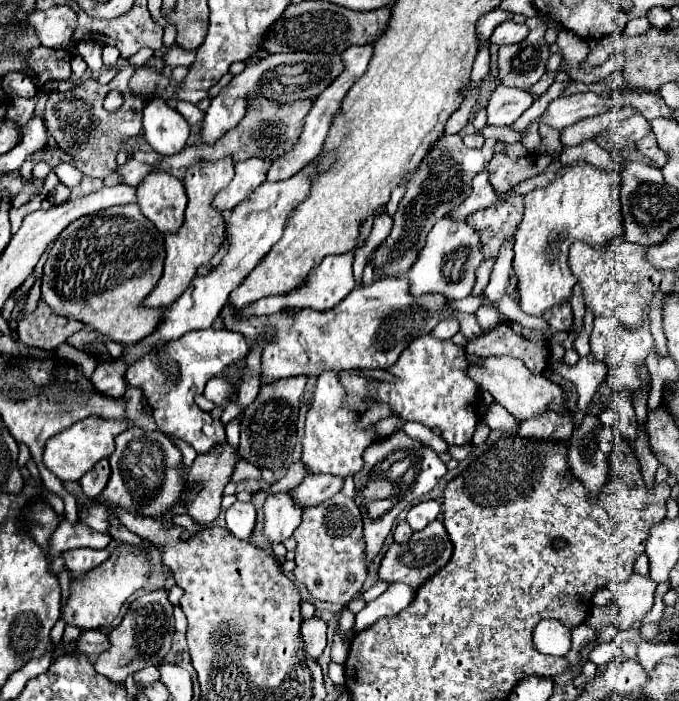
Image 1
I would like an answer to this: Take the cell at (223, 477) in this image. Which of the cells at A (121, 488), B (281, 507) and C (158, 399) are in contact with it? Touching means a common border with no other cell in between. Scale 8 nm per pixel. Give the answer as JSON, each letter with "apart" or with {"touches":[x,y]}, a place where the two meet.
{"A":{"touches":[186,479]},"B":"apart","C":{"touches":[207,451]}}

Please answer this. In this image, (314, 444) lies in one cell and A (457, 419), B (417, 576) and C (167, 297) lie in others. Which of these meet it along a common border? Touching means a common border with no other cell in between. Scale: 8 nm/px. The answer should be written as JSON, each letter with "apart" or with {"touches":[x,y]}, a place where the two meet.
{"A":{"touches":[346,395]},"B":"apart","C":"apart"}

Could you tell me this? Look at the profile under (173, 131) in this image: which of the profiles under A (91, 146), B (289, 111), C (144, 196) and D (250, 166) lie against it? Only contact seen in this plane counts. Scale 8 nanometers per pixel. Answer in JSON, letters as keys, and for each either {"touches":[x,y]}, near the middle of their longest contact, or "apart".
{"A":{"touches":[141,120]},"B":{"touches":[164,154]},"C":"apart","D":"apart"}

